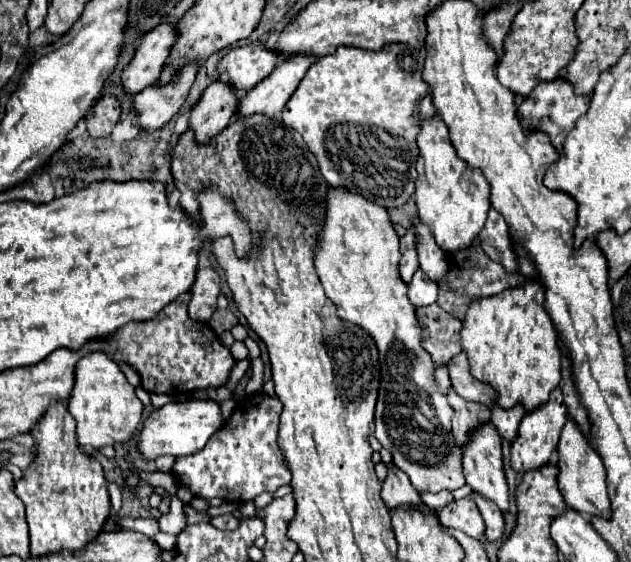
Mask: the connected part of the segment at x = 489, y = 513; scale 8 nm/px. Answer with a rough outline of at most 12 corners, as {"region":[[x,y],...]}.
{"region":[[476,498],[486,522],[486,542],[498,542],[504,534],[504,518],[492,502]]}

